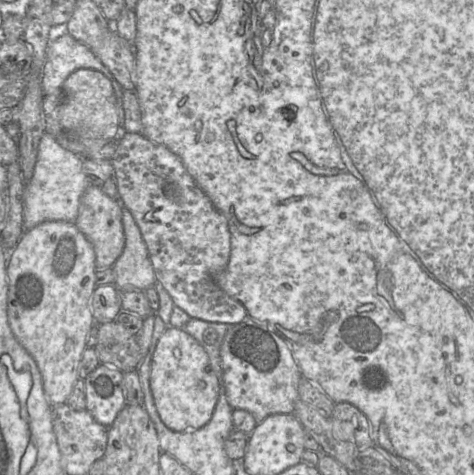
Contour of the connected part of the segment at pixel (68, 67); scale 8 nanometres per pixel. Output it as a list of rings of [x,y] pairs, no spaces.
[[[69,34],[62,35],[48,44],[46,61],[41,69],[42,95],[62,89],[66,78],[81,68],[100,71],[111,81],[117,97],[119,131],[126,132],[123,131],[125,121],[123,89],[96,54]]]

